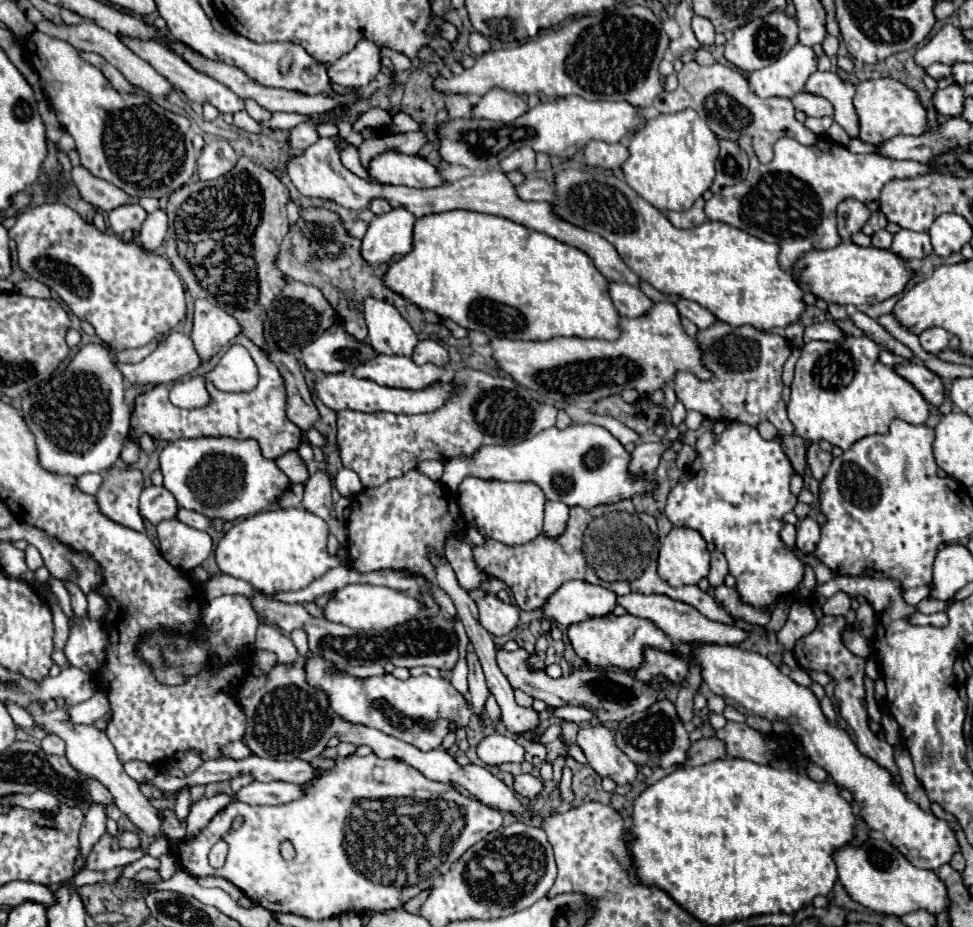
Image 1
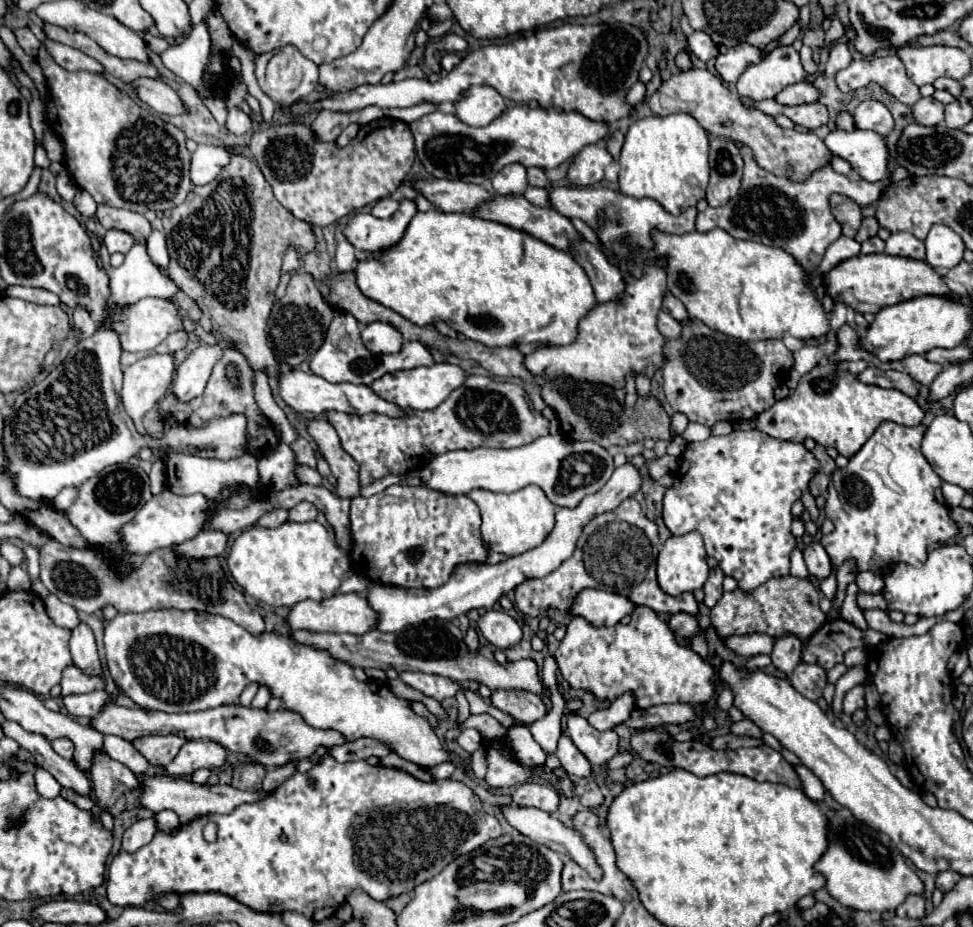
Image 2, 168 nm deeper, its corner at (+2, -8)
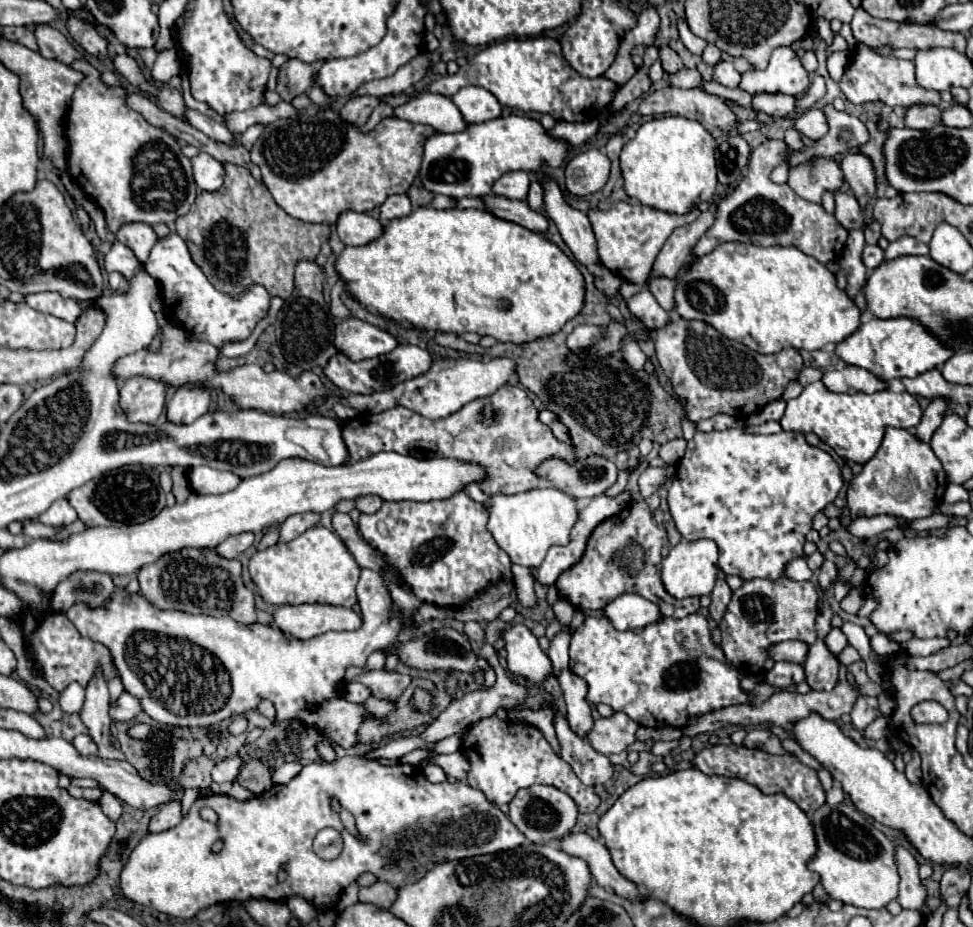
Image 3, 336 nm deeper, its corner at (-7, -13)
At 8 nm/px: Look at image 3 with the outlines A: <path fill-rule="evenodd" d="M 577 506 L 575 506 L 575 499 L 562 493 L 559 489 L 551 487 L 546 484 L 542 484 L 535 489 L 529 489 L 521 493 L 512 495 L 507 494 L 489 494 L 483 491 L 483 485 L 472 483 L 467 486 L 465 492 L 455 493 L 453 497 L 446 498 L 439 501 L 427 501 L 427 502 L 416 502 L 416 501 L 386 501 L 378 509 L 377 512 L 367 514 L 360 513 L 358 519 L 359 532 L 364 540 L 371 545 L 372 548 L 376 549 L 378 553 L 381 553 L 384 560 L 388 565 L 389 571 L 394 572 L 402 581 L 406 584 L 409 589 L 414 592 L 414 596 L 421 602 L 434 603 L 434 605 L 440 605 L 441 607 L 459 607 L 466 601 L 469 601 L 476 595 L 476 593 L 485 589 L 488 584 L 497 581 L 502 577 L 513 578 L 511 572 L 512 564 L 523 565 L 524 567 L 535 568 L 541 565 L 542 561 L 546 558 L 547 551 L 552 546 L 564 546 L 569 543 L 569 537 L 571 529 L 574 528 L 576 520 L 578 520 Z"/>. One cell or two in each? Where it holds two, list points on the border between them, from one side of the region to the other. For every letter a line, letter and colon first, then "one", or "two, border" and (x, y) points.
A: two, border (465, 491), (485, 507), (488, 512), (486, 528), (493, 540), (505, 552), (512, 563)

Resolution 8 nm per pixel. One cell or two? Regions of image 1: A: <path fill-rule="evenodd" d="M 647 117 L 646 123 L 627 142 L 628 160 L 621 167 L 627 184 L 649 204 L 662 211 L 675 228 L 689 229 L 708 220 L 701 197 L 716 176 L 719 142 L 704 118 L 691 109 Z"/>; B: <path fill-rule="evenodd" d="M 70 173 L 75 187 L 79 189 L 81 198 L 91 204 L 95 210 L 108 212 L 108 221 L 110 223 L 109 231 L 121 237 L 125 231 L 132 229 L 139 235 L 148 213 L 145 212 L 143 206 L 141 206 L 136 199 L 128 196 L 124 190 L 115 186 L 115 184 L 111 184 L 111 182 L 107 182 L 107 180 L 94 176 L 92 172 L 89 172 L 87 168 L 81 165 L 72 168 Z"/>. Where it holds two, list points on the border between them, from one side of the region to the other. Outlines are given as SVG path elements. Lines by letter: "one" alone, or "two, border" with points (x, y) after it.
A: two, border (700, 197), (685, 210), (663, 212)
B: two, border (136, 200), (117, 205), (108, 213)

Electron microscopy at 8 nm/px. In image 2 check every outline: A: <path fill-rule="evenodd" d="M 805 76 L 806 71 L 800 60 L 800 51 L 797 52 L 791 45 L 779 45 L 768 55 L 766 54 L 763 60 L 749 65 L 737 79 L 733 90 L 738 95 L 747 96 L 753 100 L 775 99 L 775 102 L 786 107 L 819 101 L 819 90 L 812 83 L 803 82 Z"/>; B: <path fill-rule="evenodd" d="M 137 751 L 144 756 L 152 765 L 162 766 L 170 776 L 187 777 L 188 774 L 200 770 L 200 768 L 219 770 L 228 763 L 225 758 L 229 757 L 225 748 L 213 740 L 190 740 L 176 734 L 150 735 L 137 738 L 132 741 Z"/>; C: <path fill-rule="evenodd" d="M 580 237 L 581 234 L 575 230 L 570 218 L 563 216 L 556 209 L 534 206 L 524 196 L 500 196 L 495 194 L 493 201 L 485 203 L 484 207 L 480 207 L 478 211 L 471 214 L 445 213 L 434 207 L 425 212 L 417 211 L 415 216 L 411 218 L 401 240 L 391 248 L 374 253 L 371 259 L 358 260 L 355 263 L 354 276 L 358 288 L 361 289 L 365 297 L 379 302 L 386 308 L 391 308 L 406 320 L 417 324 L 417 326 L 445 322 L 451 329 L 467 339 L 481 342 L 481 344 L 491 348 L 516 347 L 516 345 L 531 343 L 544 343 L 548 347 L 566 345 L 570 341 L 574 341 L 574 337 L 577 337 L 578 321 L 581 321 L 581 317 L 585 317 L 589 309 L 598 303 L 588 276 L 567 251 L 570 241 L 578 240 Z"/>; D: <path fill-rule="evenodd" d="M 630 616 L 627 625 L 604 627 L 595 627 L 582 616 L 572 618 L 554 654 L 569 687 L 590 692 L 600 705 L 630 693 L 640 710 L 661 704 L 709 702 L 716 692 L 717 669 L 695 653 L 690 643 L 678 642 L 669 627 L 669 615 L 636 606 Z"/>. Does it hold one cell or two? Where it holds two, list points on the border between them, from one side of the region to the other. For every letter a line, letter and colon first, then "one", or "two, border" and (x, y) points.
A: two, border (802, 81), (783, 88), (774, 98)
B: two, border (188, 741), (179, 748), (172, 760), (164, 767)
C: two, border (473, 215), (499, 221), (510, 227), (521, 229), (550, 245), (566, 250)
D: one

